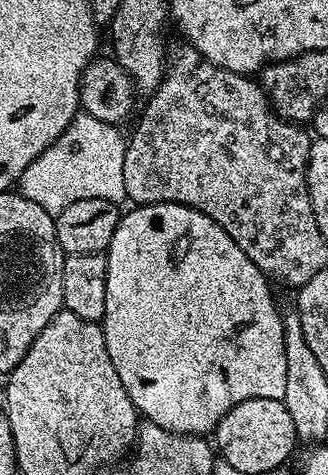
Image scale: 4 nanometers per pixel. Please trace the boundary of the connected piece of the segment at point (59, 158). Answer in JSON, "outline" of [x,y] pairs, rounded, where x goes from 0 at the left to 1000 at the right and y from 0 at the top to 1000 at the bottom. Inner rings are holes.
{"outline":[[[256,240],[226,244],[204,274],[70,358],[58,381],[64,411],[165,451],[204,442],[216,425],[253,425],[253,417],[314,417],[366,432],[384,419],[375,333],[387,301],[369,276],[360,263],[302,257],[302,248]]]}

